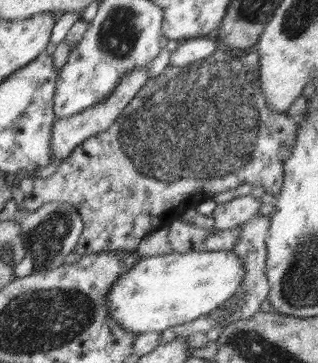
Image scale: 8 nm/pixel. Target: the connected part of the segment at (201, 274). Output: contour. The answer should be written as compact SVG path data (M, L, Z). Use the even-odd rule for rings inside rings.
M188 251L140 259L113 283L107 295L109 314L135 335L160 332L210 314L229 301L245 276L232 251Z

